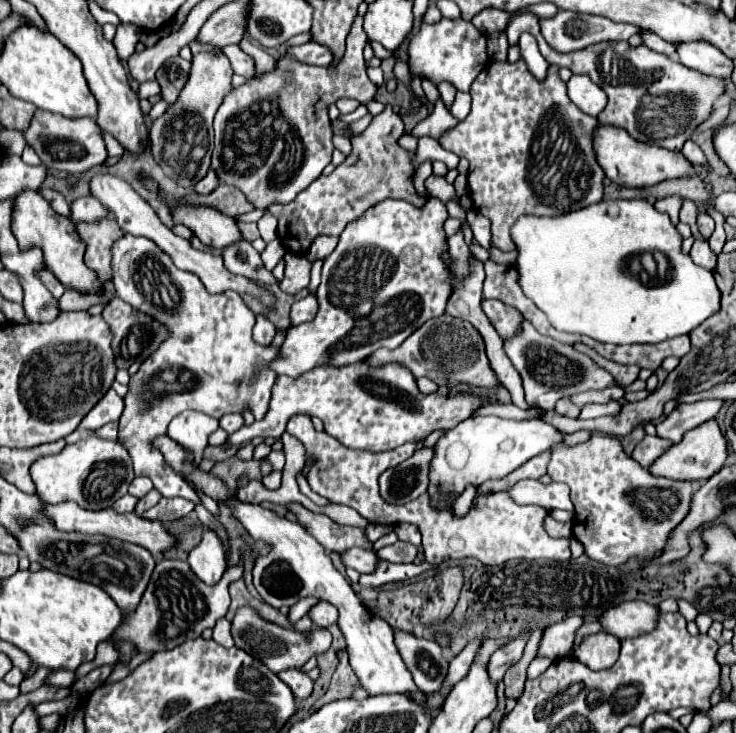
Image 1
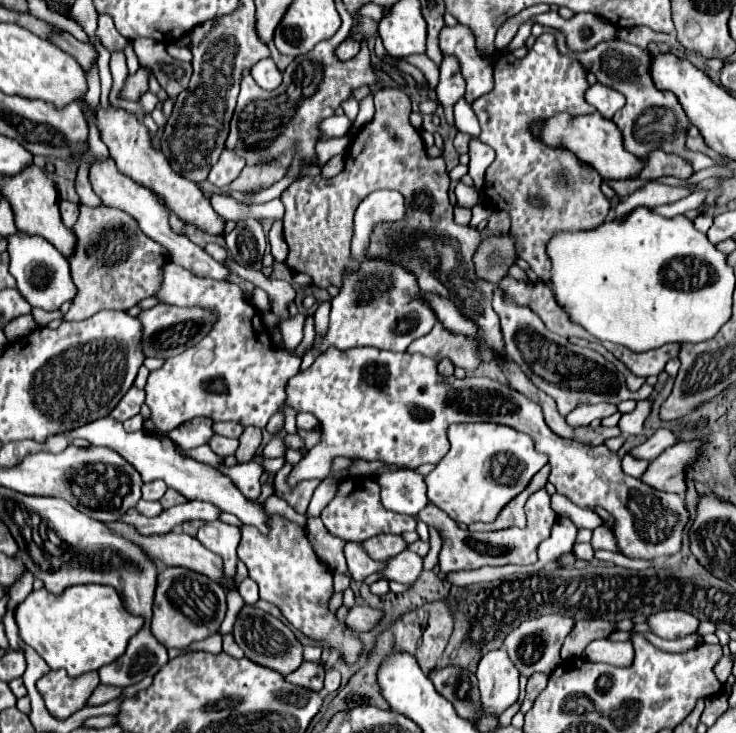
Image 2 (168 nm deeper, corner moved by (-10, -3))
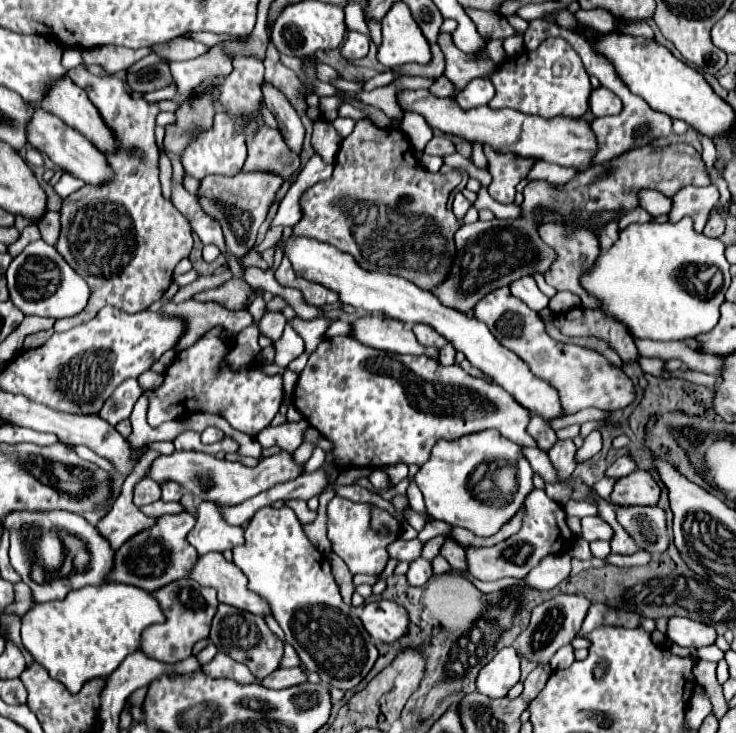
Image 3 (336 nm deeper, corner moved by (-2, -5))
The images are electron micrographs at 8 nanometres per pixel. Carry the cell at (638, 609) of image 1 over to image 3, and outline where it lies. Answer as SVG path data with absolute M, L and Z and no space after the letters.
M670 618L668 622L668 632L666 636L680 644L680 646L690 646L690 648L702 648L716 644L716 630L708 624L694 622L688 618Z

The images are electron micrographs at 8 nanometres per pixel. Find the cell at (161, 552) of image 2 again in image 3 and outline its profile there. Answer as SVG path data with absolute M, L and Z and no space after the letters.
M214 552L200 556L190 578L196 580L200 586L214 588L222 604L230 604L234 608L252 612L260 618L272 614L268 602L256 592L248 590L246 576L242 574L242 570L236 568L232 562L226 562L222 554Z

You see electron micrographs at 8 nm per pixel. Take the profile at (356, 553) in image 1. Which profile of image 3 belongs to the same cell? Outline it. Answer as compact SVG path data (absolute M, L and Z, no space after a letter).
M418 558L418 560L410 562L408 582L410 582L412 586L424 586L430 578L432 578L432 562L430 562L430 560Z

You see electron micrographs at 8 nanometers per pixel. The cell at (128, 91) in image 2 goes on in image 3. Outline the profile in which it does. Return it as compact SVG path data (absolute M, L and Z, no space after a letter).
M84 66L70 70L68 76L86 90L104 124L114 132L116 152L104 152L114 170L110 182L98 186L84 184L78 192L62 200L62 230L56 250L90 284L92 296L86 310L78 316L58 320L54 332L66 332L92 320L100 308L108 304L130 314L146 310L162 298L172 282L176 264L192 250L190 222L162 196L158 180L158 146L154 138L156 116L160 112L175 112L178 103L172 99L154 103L144 98L134 100L130 98L124 80L118 80L116 76L94 76L84 70Z

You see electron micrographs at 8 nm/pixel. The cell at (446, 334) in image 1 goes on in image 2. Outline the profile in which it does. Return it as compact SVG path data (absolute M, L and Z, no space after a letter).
M436 322L434 328L426 336L418 338L408 348L408 354L422 354L422 356L434 358L436 362L448 358L456 368L474 372L482 362L480 350L482 350L482 346L478 344L478 340L474 340L466 334L452 332L452 330L444 328L440 322Z

